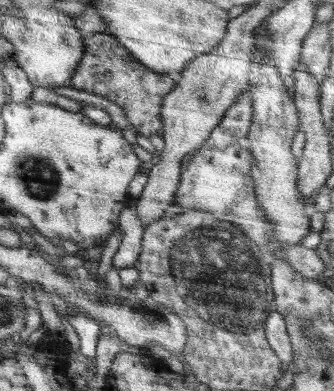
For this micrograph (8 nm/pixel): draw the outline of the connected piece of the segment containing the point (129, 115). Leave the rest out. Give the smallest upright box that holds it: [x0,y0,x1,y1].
[69,33,176,135]

